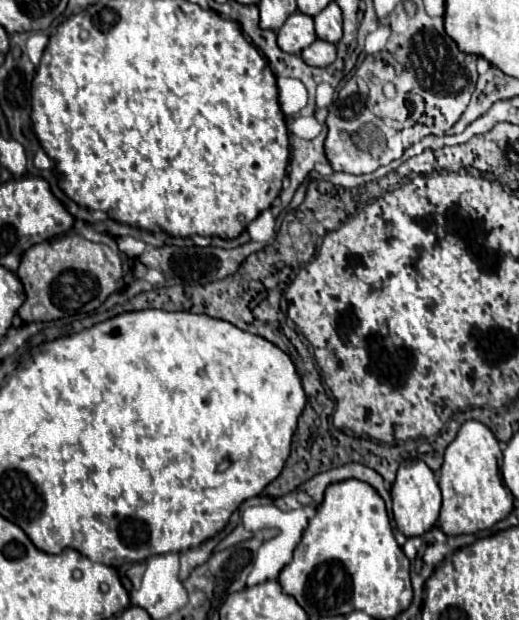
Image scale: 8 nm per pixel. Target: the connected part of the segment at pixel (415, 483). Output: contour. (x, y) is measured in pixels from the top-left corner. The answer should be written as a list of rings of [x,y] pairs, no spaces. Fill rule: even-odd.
[[[420,458],[404,460],[398,468],[398,476],[396,476],[390,492],[392,492],[394,522],[404,536],[408,536],[408,538],[422,536],[424,532],[428,532],[434,526],[434,522],[438,520],[442,498],[440,498],[438,480],[424,460],[420,460]]]

